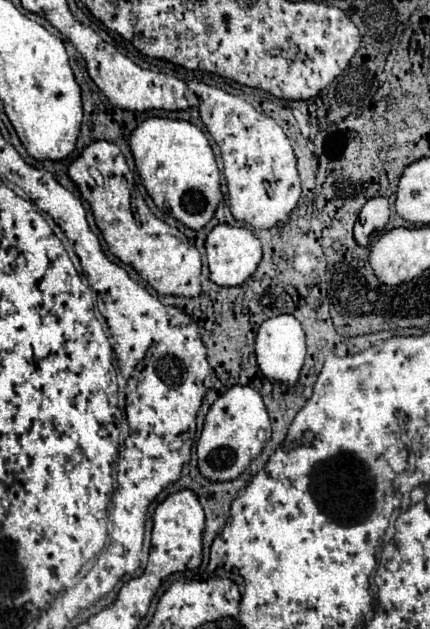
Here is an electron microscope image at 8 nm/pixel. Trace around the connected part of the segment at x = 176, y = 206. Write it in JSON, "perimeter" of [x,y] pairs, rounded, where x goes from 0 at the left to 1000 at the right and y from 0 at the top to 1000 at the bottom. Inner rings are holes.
{"perimeter":[[[358,184],[307,207],[298,229],[330,293],[358,324],[447,366],[479,359],[507,331],[516,305],[512,270],[474,210],[433,191]]]}

